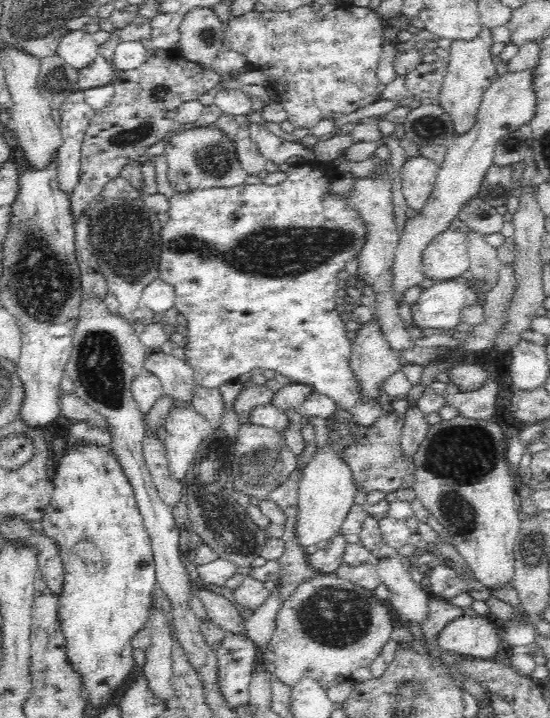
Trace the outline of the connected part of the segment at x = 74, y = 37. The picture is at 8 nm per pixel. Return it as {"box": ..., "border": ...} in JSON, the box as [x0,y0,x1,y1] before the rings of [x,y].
{"box":[57,29,100,70],"border":[[[83,29],[65,33],[57,48],[57,54],[76,70],[90,66],[100,54],[98,51],[99,45],[93,34],[86,33]]]}

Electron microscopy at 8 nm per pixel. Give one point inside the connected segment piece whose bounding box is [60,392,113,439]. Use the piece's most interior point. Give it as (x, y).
(73, 408)

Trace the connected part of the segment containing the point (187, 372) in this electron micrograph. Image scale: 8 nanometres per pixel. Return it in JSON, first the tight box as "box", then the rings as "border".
{"box":[145,351,194,402],"border":[[[159,351],[149,352],[145,368],[162,382],[165,396],[173,401],[190,402],[194,400],[194,372],[184,359],[178,359]]]}

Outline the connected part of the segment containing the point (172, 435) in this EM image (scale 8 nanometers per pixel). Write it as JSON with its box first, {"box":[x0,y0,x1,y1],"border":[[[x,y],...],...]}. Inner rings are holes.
{"box":[162,406,212,481],"border":[[[174,406],[165,421],[166,436],[162,443],[169,471],[174,478],[182,481],[196,458],[200,443],[212,429],[206,417],[192,406]]]}

